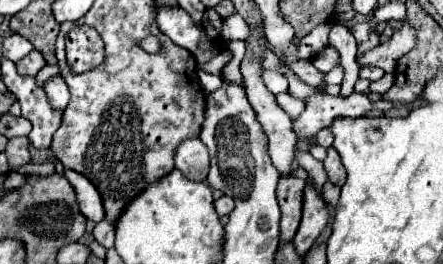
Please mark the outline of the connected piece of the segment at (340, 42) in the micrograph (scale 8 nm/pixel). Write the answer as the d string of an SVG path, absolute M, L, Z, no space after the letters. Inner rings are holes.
M337 23L329 33L329 45L335 47L341 55L341 65L345 69L345 79L341 83L341 97L347 97L353 93L353 85L359 79L359 65L355 63L355 57L357 57L355 37L345 25Z

